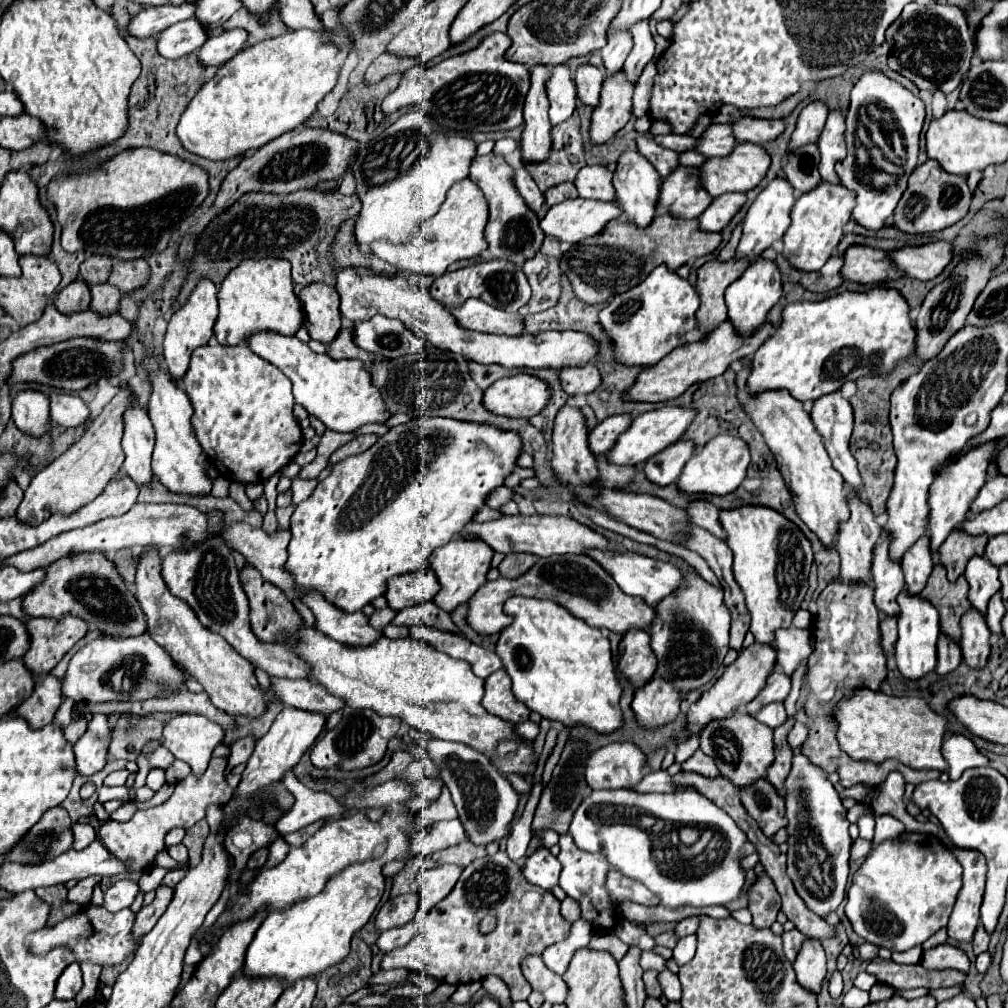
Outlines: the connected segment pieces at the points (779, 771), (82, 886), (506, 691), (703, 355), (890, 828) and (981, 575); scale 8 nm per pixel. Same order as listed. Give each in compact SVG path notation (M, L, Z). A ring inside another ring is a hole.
M788 718L782 726L778 726L774 730L774 752L776 752L776 762L772 764L772 770L768 770L768 782L772 782L772 786L776 788L776 792L784 798L786 796L786 788L784 788L784 780L792 768L792 748L786 742L788 732L794 726L794 718Z
M90 876L90 878L84 878L80 880L74 888L68 890L68 896L66 896L66 902L78 902L78 904L88 904L90 898L92 898L92 890L94 886L100 882L102 878L100 876Z
M504 668L496 670L494 674L490 674L484 680L484 698L482 698L482 706L494 714L500 716L506 722L518 724L518 722L526 722L530 716L530 710L518 702L512 694L512 680L506 674Z
M726 320L712 334L708 334L704 340L684 344L684 346L672 350L672 354L668 354L668 358L664 358L664 362L660 362L660 366L652 366L652 370L642 370L638 374L636 382L632 384L632 388L628 388L622 398L626 398L626 402L650 402L650 404L674 400L680 394L684 394L692 384L706 382L706 380L712 380L712 378L724 374L724 370L734 360L752 356L758 350L758 346L762 346L762 342L770 336L770 330L772 330L772 324L766 322L758 330L758 334L740 336L734 332L734 326Z
M878 816L876 818L876 834L874 834L874 846L878 846L886 838L896 838L904 832L904 824L892 816Z
M972 558L964 570L964 578L970 586L970 590L968 590L970 604L978 612L986 614L988 600L1000 590L998 568L992 566L986 558Z

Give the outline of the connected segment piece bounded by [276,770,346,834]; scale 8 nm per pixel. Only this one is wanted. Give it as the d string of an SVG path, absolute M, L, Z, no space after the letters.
M292 770L288 776L284 776L282 784L294 794L296 802L294 802L292 810L286 812L276 822L276 830L280 834L296 832L320 818L340 818L346 814L346 808L342 804L338 804L330 794L314 792L314 790L306 788L304 784L300 784L300 780L296 780Z

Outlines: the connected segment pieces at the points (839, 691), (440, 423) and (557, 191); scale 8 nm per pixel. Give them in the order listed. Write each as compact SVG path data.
M832 582L818 596L816 622L812 624L814 634L814 652L808 658L806 688L808 696L802 704L802 710L808 718L808 738L802 744L802 754L824 772L836 772L844 788L864 784L878 788L890 772L900 772L906 782L920 784L924 780L940 778L938 770L912 770L894 759L888 759L876 765L870 761L856 761L848 758L838 746L836 740L836 706L840 700L850 698L858 688L868 688L878 692L886 680L886 658L880 646L880 612L874 606L874 588L872 586L848 586L846 582Z
M418 418L412 420L408 424L396 426L392 428L386 436L378 438L378 442L366 450L364 454L352 456L344 462L338 462L330 476L324 478L320 482L320 486L316 486L312 498L308 498L306 502L298 504L292 518L290 518L290 544L288 544L288 560L284 564L284 568L294 576L294 586L296 586L296 596L300 598L306 592L318 592L322 594L330 604L334 604L338 610L342 612L358 612L362 610L366 604L370 604L374 598L382 596L384 592L384 582L388 578L400 576L400 574L408 574L408 572L416 572L420 568L426 566L428 558L432 556L432 552L444 544L448 544L466 522L472 520L472 516L476 514L476 510L480 506L484 506L486 496L496 488L504 484L504 478L516 468L516 458L520 454L520 438L516 438L516 434L508 434L508 432L500 432L500 430L492 430L492 426L472 426L468 422L456 422L452 418Z
M568 182L568 184L554 186L544 196L546 196L546 206L554 206L554 204L560 204L560 202L564 202L568 198L578 198L578 192L576 192L576 186Z

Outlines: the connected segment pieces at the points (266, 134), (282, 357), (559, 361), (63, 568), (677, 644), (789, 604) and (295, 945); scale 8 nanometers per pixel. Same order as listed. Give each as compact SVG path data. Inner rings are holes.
M344 28L326 34L292 30L244 48L190 100L176 126L180 144L206 160L228 160L294 130L336 86L348 52L350 38Z
M254 334L248 340L248 348L258 354L260 358L264 358L266 362L274 364L276 368L280 368L294 386L294 400L296 404L304 406L306 412L314 418L318 418L320 422L324 422L324 426L328 430L336 430L336 432L356 432L360 426L364 424L384 424L392 414L386 410L386 402L382 400L380 390L372 384L370 372L366 370L366 366L362 362L356 360L334 360L328 354L314 354L304 342L300 342L296 336L292 338L284 338L282 334Z
M342 268L338 272L336 290L340 294L340 312L344 318L358 322L364 318L372 318L382 314L386 318L396 318L404 322L408 330L412 330L418 338L432 344L438 350L462 354L470 362L478 364L500 364L508 370L512 368L564 368L564 366L582 366L592 362L592 354L596 354L596 342L582 332L540 332L528 334L522 332L518 336L494 336L480 334L472 330L464 330L456 324L452 314L430 298L420 286L410 286L402 276L392 274L376 274L366 268Z
M100 552L78 554L74 558L60 558L52 562L46 568L44 580L24 596L22 610L32 618L60 618L62 614L74 614L90 626L104 630L108 636L130 638L146 632L146 618L138 606L138 600L132 592L128 592L114 564Z
M692 570L682 576L684 582L654 608L656 616L650 624L650 644L658 658L656 676L672 682L678 690L696 690L716 676L728 652L730 610L718 586L708 584Z
M742 506L740 510L720 512L720 524L728 532L726 544L734 552L734 578L752 614L750 632L758 644L776 648L774 632L792 626L792 618L808 590L808 574L814 560L810 542L796 524L764 506Z
M366 860L366 862L356 862L356 864L346 866L340 874L334 874L326 882L326 886L320 894L300 900L300 902L292 904L288 910L274 910L266 916L266 920L258 928L252 944L248 946L244 974L248 974L248 976L280 976L284 980L284 984L294 984L296 980L320 974L328 966L346 958L354 932L358 932L370 920L382 894L384 894L384 876L382 876L382 864L378 860Z

